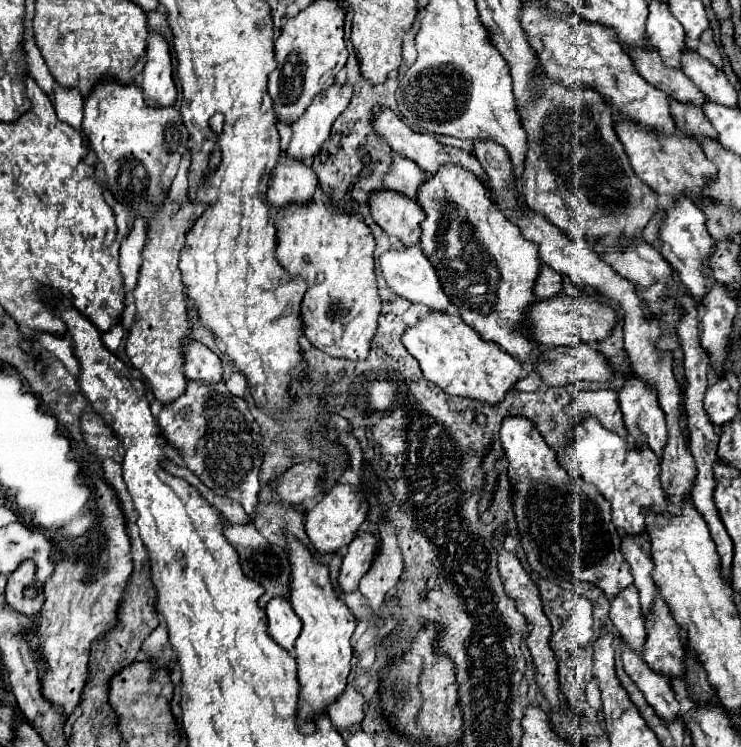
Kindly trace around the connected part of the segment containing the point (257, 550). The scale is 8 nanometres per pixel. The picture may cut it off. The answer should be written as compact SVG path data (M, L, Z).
M264 543L260 547L238 547L242 569L248 577L258 581L266 593L258 599L258 605L264 609L272 597L290 599L290 561L288 553L278 547Z

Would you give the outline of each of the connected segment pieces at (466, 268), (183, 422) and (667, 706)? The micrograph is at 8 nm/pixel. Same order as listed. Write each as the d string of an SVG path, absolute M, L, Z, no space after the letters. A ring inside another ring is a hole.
M442 165L420 185L416 195L416 203L426 213L426 219L420 223L420 247L434 265L444 293L456 305L464 323L486 341L496 341L518 361L534 363L540 351L534 341L522 335L524 311L534 299L556 295L562 289L562 275L550 265L540 267L538 245L524 239L496 203L490 203L486 193L484 183L462 165ZM472 283L480 287L470 287Z
M184 337L184 373L188 385L184 395L162 407L158 423L164 437L182 453L186 467L218 495L238 501L246 513L254 513L258 503L258 471L262 465L260 425L252 417L248 403L228 391L222 379L220 359L200 341ZM196 379L196 381L192 381ZM218 381L218 383L216 383Z
M622 641L622 663L624 663L624 671L638 685L638 689L644 693L646 701L654 707L654 711L668 721L676 721L678 713L680 713L680 705L674 697L674 691L672 691L666 675L654 671L624 641Z

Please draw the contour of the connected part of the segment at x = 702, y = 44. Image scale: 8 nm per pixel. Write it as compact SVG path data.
M706 29L700 39L698 39L698 49L696 49L702 57L706 57L708 61L712 61L716 67L722 67L722 55L718 53L718 47L714 43L714 35L712 29Z

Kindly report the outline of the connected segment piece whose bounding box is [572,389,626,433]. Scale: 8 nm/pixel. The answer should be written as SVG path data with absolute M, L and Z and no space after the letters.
M596 389L596 391L576 391L574 393L574 405L578 411L586 415L594 415L602 421L602 425L608 425L608 429L620 429L626 433L622 423L622 411L616 401L616 393L612 389Z

